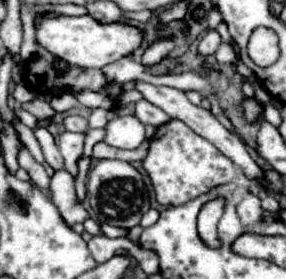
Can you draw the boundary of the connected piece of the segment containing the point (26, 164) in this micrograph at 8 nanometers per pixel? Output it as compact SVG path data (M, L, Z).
M28 156L28 158L24 158L24 160L20 162L20 166L30 174L32 182L34 182L38 188L42 188L42 190L48 188L48 184L50 184L50 176L46 174L46 168L44 168L40 162L36 162L36 160L32 160L32 158Z

